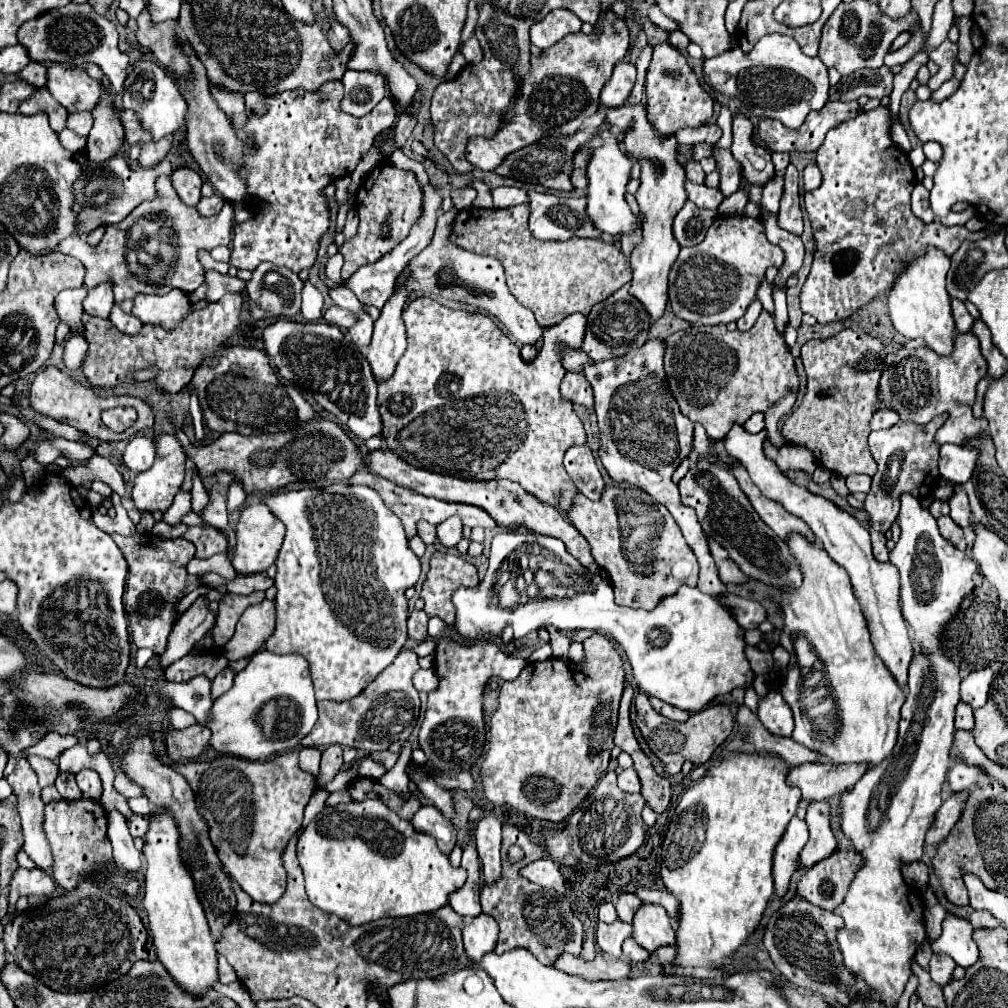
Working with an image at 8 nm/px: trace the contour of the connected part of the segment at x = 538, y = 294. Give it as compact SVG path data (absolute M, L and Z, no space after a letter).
M529 204L505 210L461 210L453 222L451 240L469 252L501 260L511 294L529 308L537 322L553 326L573 312L589 314L591 306L603 302L631 280L631 268L619 246L591 238L537 240L529 232Z

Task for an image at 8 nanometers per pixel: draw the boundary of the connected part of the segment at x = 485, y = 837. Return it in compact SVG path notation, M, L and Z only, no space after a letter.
M483 816L475 828L477 852L483 864L485 882L493 882L501 874L501 822L497 816Z

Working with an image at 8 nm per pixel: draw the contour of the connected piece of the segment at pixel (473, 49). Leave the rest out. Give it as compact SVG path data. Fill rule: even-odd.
M471 36L467 42L463 42L461 52L463 52L467 64L477 64L477 62L481 62L481 46L479 46L479 42L477 42L475 36Z

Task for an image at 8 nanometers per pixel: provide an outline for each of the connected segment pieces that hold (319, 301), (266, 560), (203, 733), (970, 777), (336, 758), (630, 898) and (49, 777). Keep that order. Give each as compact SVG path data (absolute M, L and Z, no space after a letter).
M305 282L305 288L303 288L303 308L301 308L301 314L307 322L317 322L321 318L321 310L323 310L323 296L321 292Z
M251 504L247 508L241 510L237 528L235 528L235 552L233 552L233 568L237 574L257 574L257 572L265 572L277 558L279 554L279 546L283 542L283 534L285 534L285 526L283 522L279 522L267 506L263 504Z
M197 724L197 726L189 726L185 730L171 730L165 734L167 740L167 752L171 760L189 760L199 756L205 746L209 744L211 732L209 728Z
M951 760L951 766L947 770L947 786L951 792L961 792L965 788L975 788L983 780L983 772L975 766L963 766L961 760Z
M327 746L323 748L323 758L321 758L321 770L317 774L315 786L323 788L325 782L331 782L335 774L343 768L343 758L341 758L343 748L341 746Z
M621 894L617 900L615 900L615 908L617 908L617 916L619 920L623 922L633 922L633 916L635 912L639 910L641 906L641 900L635 896L635 894Z
M29 756L29 764L35 770L41 788L47 788L55 782L55 778L59 774L59 768L57 768L55 762L51 762L47 758L39 758L39 756Z

